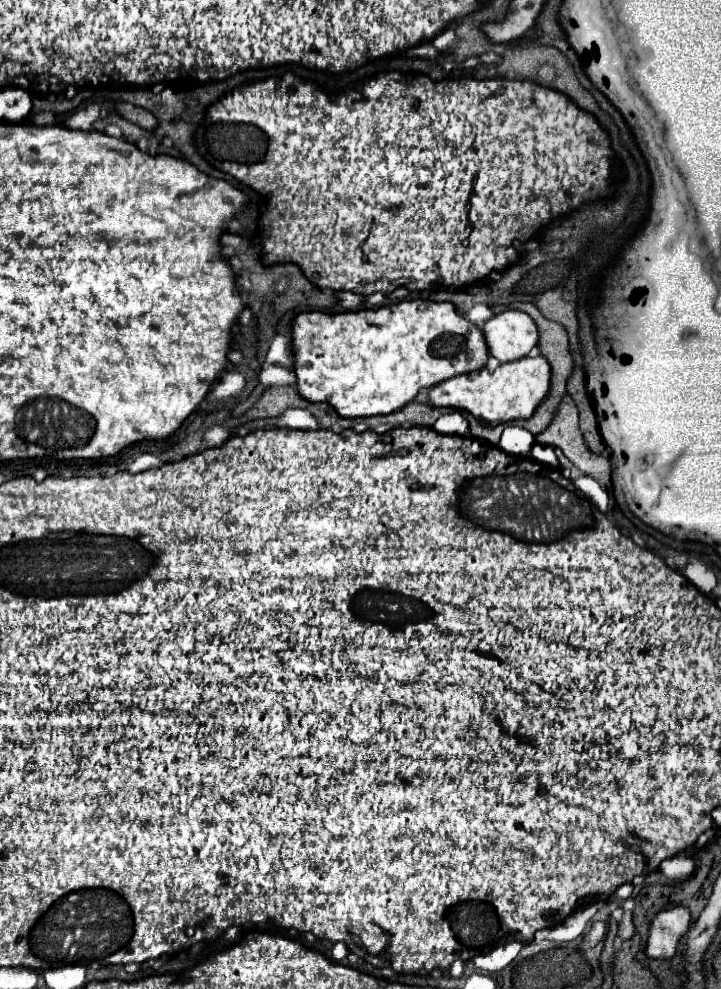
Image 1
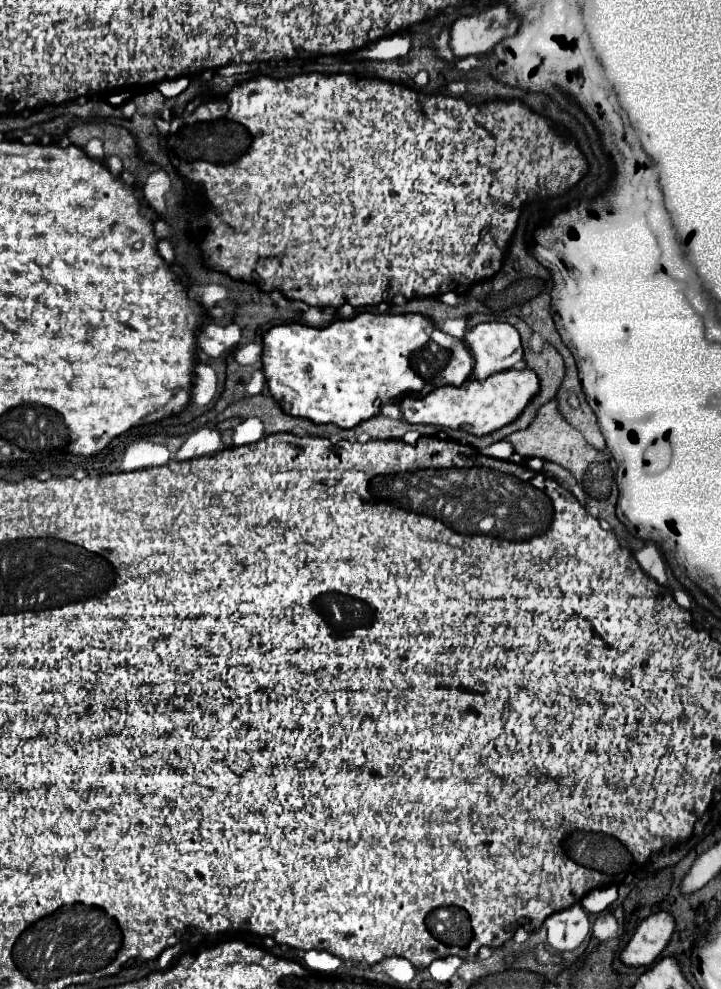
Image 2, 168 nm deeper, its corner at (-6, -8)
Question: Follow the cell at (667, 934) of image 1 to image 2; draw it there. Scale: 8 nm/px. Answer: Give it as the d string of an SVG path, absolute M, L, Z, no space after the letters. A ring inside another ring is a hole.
M657 912L645 918L621 950L619 960L625 966L649 966L667 946L673 930L675 920L669 912Z

